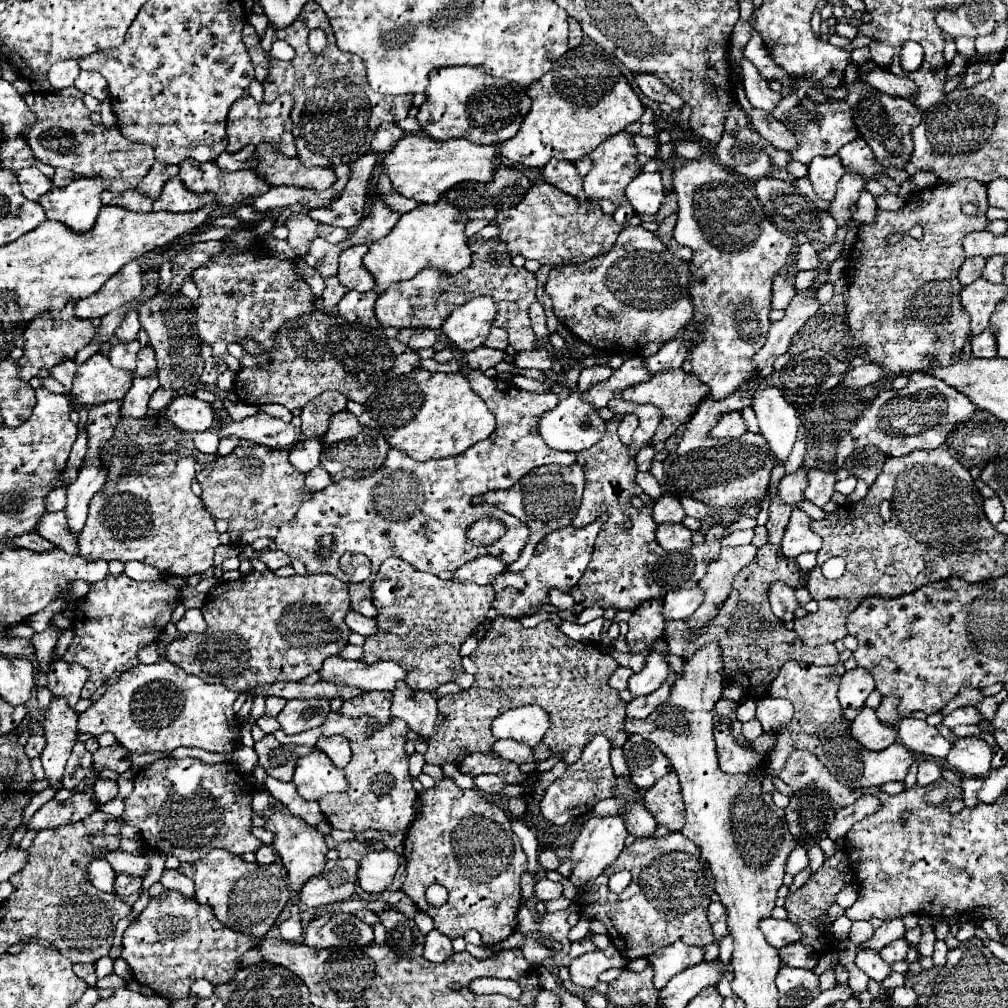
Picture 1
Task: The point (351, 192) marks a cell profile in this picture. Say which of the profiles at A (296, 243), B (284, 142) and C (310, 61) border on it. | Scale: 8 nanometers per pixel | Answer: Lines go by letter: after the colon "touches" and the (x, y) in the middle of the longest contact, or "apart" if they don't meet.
A: touches (317, 220)
B: apart
C: touches (358, 157)

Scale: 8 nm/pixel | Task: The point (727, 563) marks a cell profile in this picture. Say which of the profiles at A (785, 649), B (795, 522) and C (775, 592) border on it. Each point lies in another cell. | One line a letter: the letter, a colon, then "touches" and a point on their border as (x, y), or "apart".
A: touches (723, 604)
B: apart
C: apart

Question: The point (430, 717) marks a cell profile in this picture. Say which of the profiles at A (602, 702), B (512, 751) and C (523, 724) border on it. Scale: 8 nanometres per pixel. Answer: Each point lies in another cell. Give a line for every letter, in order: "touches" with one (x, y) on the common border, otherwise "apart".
A: touches (436, 720)
B: apart
C: apart

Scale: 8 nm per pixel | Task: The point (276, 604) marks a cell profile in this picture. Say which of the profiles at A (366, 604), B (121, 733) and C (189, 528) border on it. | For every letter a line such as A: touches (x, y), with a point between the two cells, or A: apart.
A: touches (349, 598)
B: touches (200, 677)
C: apart

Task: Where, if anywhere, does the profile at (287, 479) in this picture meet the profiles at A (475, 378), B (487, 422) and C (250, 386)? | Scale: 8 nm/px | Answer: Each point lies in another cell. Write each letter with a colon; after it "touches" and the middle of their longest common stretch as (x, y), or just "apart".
A: touches (292, 515)
B: apart
C: apart

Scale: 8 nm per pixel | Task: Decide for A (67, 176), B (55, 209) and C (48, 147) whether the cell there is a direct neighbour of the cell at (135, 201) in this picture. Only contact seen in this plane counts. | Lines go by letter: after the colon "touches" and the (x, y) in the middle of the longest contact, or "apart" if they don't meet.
A: apart
B: touches (100, 198)
C: touches (118, 191)

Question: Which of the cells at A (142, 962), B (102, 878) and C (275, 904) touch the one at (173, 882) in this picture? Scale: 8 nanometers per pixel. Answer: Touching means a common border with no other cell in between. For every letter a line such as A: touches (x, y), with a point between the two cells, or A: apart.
A: touches (180, 894)
B: apart
C: touches (188, 878)

